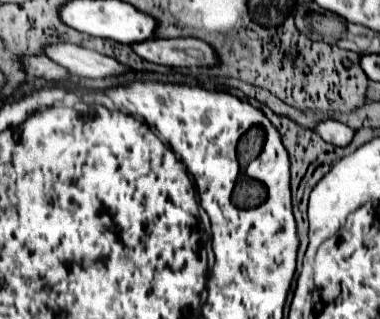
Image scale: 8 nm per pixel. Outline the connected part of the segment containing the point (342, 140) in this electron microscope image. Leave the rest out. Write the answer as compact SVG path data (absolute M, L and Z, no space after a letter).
M323 121L317 127L317 133L335 147L347 147L355 135L355 131L339 121Z

